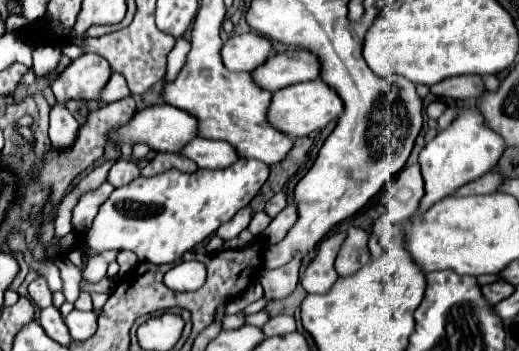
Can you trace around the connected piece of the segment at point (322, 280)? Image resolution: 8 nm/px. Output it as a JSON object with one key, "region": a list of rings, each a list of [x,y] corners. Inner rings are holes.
{"region":[[[333,234],[329,238],[325,238],[319,248],[315,258],[311,260],[311,264],[307,266],[303,278],[301,278],[301,286],[305,288],[305,292],[317,292],[317,294],[325,294],[331,290],[331,286],[337,282],[337,272],[335,272],[335,256],[339,250],[339,244],[343,242],[345,234]]]}

